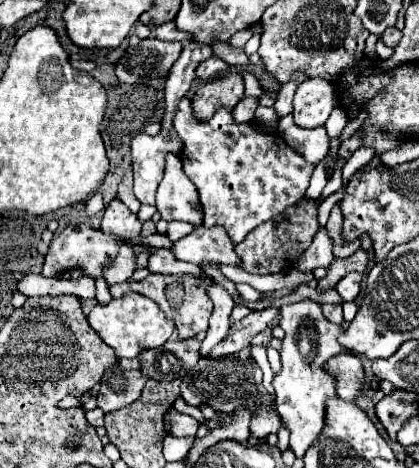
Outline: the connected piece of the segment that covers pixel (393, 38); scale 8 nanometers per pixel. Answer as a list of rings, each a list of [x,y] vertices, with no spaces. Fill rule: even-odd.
[[[387,28],[387,30],[381,34],[381,40],[383,40],[385,46],[395,48],[395,46],[399,44],[399,40],[401,40],[401,32],[399,32],[397,28]]]

